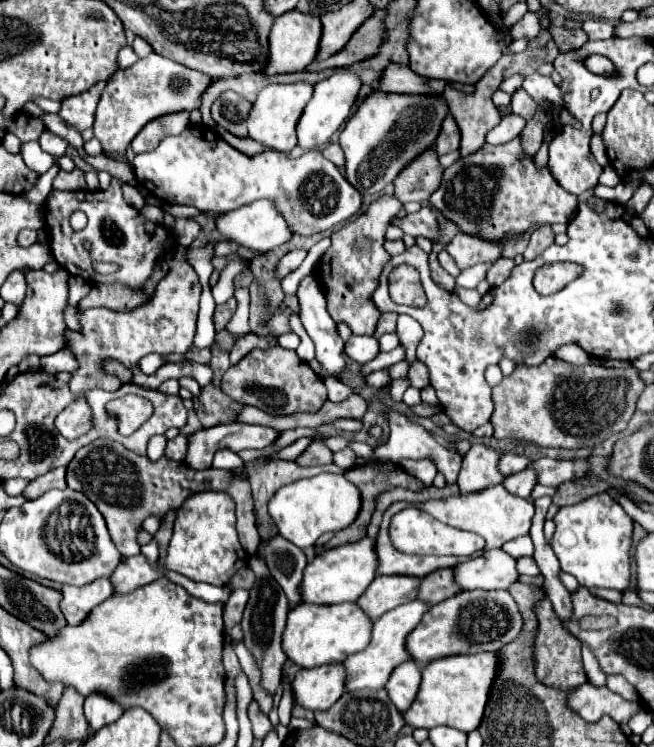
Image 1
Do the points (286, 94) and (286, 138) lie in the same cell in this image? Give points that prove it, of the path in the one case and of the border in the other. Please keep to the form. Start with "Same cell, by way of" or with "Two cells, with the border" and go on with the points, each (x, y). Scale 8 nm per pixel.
Same cell, by way of (280, 133)

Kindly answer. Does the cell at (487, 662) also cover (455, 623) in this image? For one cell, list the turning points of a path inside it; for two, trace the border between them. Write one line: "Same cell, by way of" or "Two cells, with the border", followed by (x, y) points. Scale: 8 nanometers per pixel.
Two cells, with the border (421, 667), (436, 659), (450, 657), (450, 655), (473, 655), (474, 653), (500, 651)

